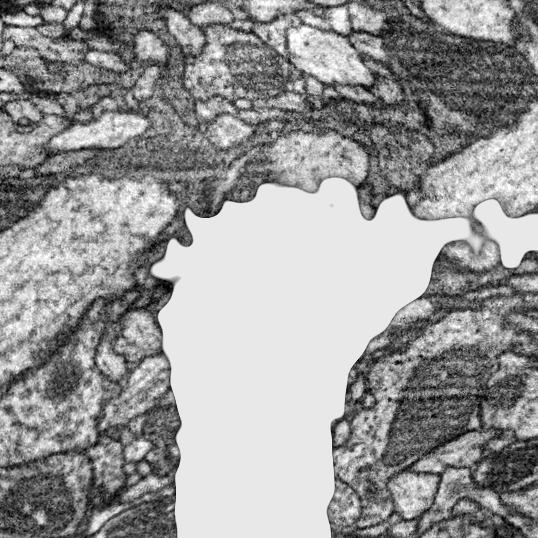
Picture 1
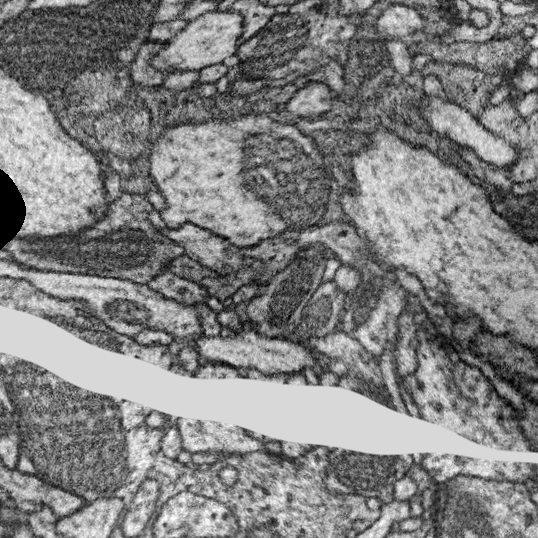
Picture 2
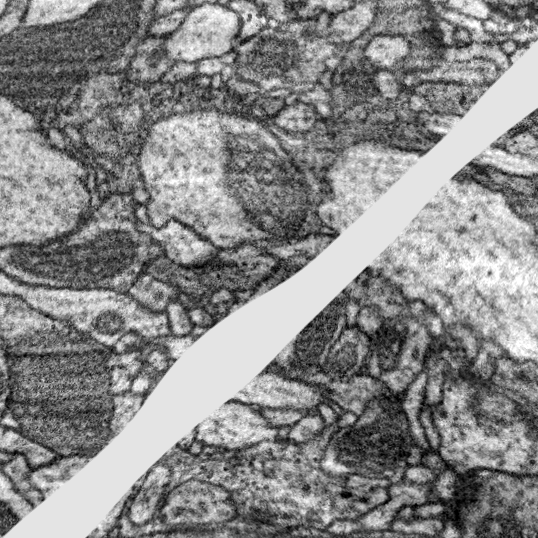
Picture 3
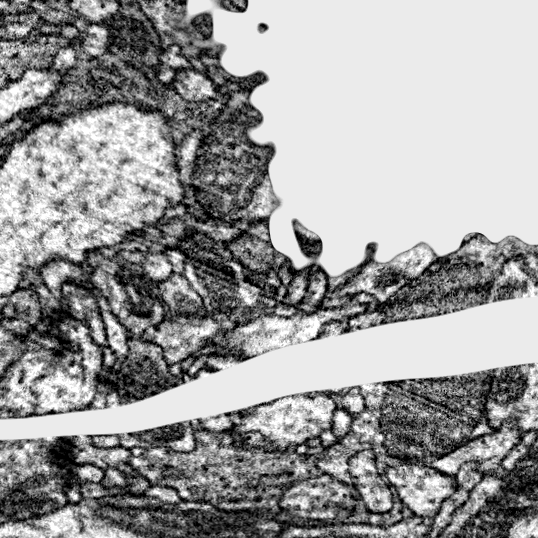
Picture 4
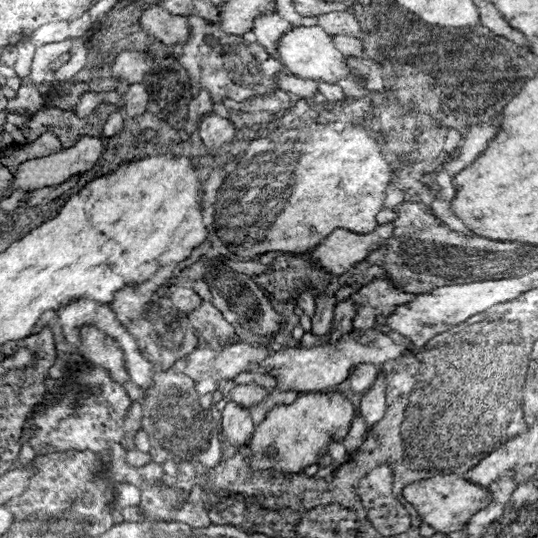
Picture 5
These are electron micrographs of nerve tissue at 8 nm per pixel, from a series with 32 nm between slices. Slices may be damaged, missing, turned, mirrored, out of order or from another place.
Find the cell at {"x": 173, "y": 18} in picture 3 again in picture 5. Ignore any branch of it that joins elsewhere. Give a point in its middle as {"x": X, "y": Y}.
{"x": 352, "y": 48}

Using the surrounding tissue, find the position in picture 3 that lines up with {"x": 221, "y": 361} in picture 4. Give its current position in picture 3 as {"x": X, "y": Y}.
{"x": 304, "y": 408}

